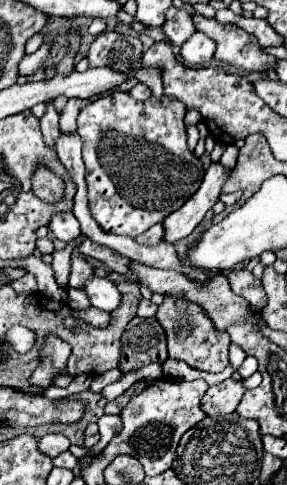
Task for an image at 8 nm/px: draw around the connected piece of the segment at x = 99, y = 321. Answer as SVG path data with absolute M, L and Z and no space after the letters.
M86 309L86 311L74 311L74 317L78 319L86 319L86 323L94 325L94 327L106 327L106 323L110 323L110 317L98 309Z

